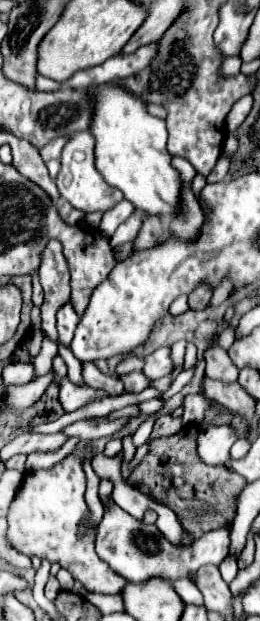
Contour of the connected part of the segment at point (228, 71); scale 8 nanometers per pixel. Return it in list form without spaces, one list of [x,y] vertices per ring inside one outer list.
[[[228,56],[228,58],[224,58],[222,74],[224,76],[236,76],[238,70],[240,70],[240,64],[242,64],[242,58],[240,56]]]

